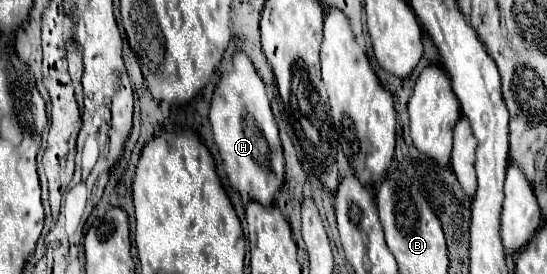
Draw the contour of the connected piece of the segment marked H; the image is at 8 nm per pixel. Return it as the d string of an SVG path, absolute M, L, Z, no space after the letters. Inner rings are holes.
M244 51L234 53L232 57L232 69L222 75L222 79L216 85L216 91L212 95L210 103L210 125L214 141L220 149L220 159L224 165L224 171L228 175L230 185L240 193L248 195L250 199L256 199L262 205L272 205L274 195L280 191L284 183L284 155L282 155L282 143L278 137L278 125L270 109L270 99L266 95L266 85L262 77L256 73L250 57Z

